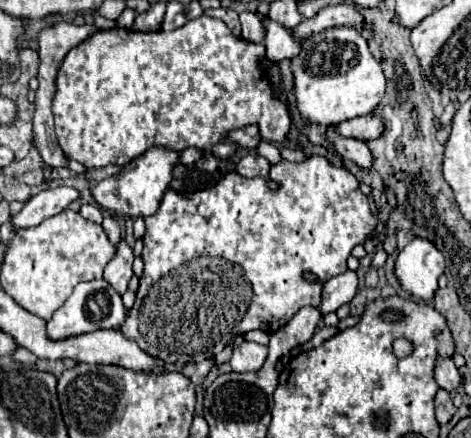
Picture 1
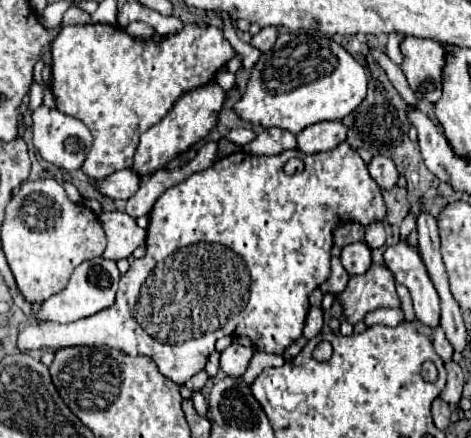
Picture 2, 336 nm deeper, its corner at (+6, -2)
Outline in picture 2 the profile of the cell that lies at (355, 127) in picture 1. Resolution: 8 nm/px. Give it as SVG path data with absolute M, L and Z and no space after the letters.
M322 121L306 127L296 135L296 149L302 153L322 153L334 149L346 139L346 127L340 121Z

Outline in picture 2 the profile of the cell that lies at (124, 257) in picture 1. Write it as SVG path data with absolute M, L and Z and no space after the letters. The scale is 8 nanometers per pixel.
M104 211L100 215L100 221L104 225L108 245L104 251L106 259L124 259L130 257L132 251L144 243L146 231L136 225L136 221L120 211Z

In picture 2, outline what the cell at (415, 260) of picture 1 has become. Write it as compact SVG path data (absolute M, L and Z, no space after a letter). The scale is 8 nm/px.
M400 241L398 245L386 247L384 263L394 273L396 281L410 289L416 319L420 323L426 323L432 329L438 327L440 325L440 297L428 277L428 271L418 251Z

